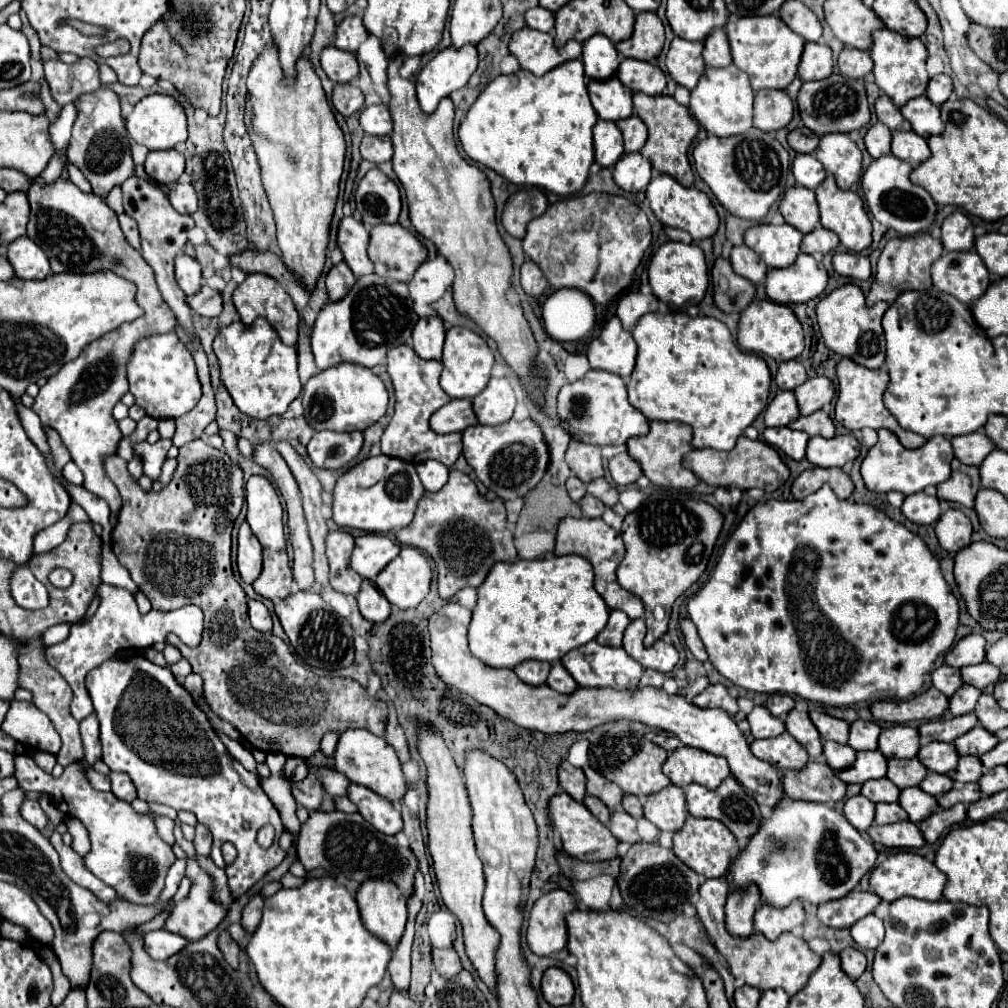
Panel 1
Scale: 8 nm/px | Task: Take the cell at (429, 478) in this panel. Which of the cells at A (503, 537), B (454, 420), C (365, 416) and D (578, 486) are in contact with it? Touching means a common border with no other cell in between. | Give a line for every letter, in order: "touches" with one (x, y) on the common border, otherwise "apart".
A: touches (443, 486)
B: apart
C: apart
D: apart

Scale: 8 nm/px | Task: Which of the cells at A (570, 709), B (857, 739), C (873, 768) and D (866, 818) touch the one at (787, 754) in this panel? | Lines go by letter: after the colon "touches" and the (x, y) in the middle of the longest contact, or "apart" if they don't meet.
A: touches (764, 760)
B: apart
C: apart
D: apart

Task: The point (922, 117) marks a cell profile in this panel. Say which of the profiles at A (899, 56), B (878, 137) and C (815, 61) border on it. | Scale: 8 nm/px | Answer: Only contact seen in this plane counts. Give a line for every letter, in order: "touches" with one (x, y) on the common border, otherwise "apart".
A: touches (912, 98)
B: apart
C: apart

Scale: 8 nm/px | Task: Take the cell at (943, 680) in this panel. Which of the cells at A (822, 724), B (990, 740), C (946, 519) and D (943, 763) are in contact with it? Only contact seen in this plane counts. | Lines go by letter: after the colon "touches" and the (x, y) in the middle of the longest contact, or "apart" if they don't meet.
A: apart
B: apart
C: apart
D: apart

